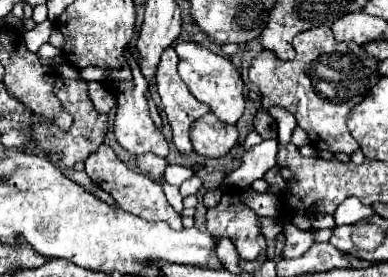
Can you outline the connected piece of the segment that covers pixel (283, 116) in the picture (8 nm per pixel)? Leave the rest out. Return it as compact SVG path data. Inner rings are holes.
M270 107L268 113L270 113L270 115L276 119L276 123L278 123L278 141L280 141L280 143L288 143L292 131L294 131L294 127L296 127L294 115L290 115L290 111L286 111L284 107Z

